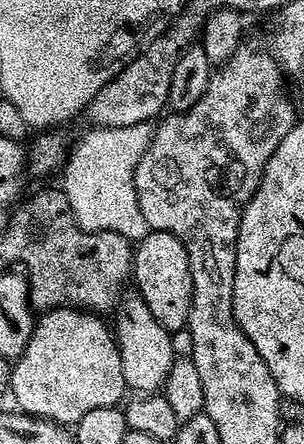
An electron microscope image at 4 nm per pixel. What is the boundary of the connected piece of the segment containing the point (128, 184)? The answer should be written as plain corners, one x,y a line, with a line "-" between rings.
139,122
126,128
101,126
89,129
89,134
77,146
71,147
62,170
62,189
72,203
128,202
128,206
77,205
74,213
85,230
117,230
129,240
139,240
149,234
146,216
142,216
142,208
134,205
137,200
134,172
138,160
142,160
142,152
146,152
150,144
153,129
152,122

